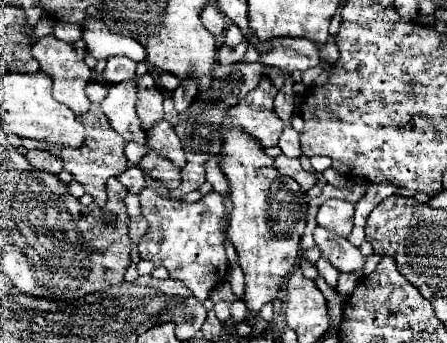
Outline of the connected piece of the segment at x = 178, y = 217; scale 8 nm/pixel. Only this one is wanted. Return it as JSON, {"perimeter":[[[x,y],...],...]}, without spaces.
{"perimeter":[[[145,185],[143,189],[143,215],[149,223],[149,229],[139,241],[141,259],[169,269],[169,277],[183,281],[203,303],[209,291],[225,281],[229,269],[225,255],[225,235],[221,231],[221,219],[225,215],[223,195],[217,191],[209,191],[207,195],[203,195],[201,201],[185,203],[163,199],[149,185]]]}

